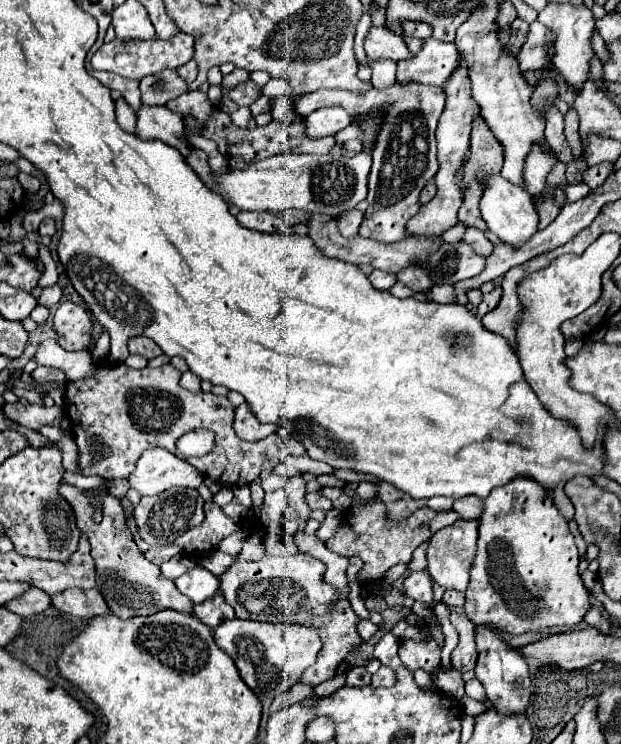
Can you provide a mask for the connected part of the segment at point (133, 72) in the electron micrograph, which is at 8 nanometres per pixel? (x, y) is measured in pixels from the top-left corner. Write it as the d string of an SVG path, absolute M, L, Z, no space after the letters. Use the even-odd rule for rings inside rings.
M178 32L176 36L172 36L168 40L162 40L162 38L154 38L154 40L118 40L118 38L114 38L112 42L104 44L92 56L92 66L94 66L94 70L108 70L108 72L114 72L122 78L142 80L144 76L158 74L166 68L176 70L178 66L192 60L192 56L194 56L194 38L190 34L184 34L184 32Z

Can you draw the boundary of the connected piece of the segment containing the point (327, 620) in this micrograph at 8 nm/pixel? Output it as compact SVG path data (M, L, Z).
M308 554L296 556L266 556L258 562L236 562L222 576L222 594L234 608L236 618L258 620L258 622L282 622L282 624L304 624L320 630L322 652L318 660L304 670L300 682L322 684L334 678L338 666L354 652L358 654L362 638L358 634L360 616L352 610L350 602L338 594L330 584L324 582L326 564Z

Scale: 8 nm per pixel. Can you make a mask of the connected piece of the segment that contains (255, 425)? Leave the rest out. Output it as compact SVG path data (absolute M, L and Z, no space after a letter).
M240 404L236 408L236 418L234 418L234 430L242 440L262 440L268 434L276 432L278 426L276 424L262 424L258 422L258 418L248 410L248 404Z

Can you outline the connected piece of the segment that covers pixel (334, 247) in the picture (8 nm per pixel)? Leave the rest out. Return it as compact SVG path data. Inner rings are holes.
M310 214L310 220L306 222L310 232L308 236L312 238L314 246L326 254L328 258L338 258L338 260L344 260L344 262L350 262L350 264L370 264L378 270L386 270L386 272L394 272L398 274L406 264L410 262L420 262L426 266L428 262L428 256L442 244L440 238L404 238L404 242L394 242L394 244L382 244L382 242L376 242L376 240L366 240L362 236L356 236L356 238L344 238L338 228L336 228L336 220L326 216L326 214Z

